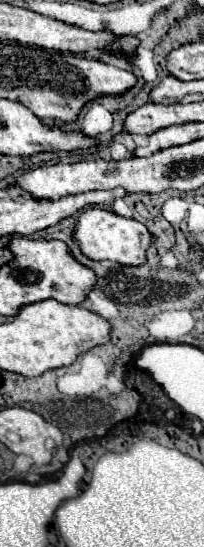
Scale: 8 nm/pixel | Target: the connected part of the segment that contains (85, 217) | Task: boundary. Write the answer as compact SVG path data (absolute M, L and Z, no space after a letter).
M87 208L79 214L73 230L73 238L79 244L81 252L91 258L91 260L111 260L117 264L127 264L127 266L139 266L145 262L145 250L151 246L153 236L149 230L133 220L133 218L123 218L111 210L103 208Z

